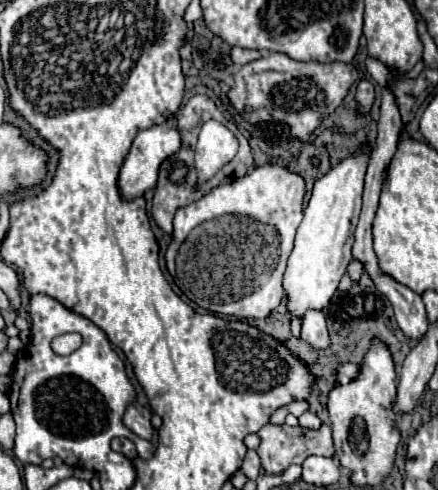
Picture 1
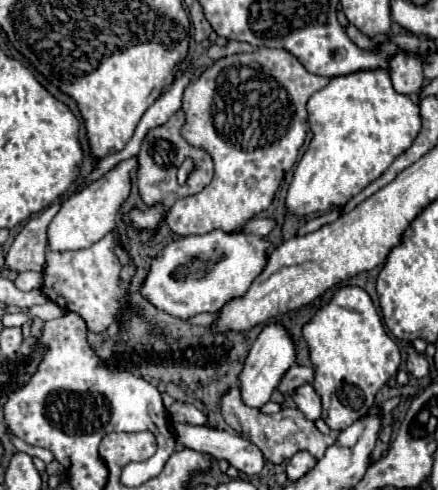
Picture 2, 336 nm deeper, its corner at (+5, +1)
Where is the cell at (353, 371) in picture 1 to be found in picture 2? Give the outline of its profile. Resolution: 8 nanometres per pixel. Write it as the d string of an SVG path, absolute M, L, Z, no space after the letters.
M291 366L285 374L285 378L279 384L279 390L285 394L291 394L297 386L311 384L315 380L315 370L309 366Z

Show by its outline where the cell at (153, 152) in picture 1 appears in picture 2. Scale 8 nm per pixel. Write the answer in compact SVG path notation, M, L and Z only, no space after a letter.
M127 158L119 162L113 170L109 170L103 178L95 180L87 188L83 188L79 194L71 196L69 200L63 200L61 210L51 220L47 236L49 246L53 250L81 250L89 248L97 240L101 240L107 232L111 232L117 226L117 216L121 212L121 206L127 202L131 186L133 186L133 174L137 172L137 158Z

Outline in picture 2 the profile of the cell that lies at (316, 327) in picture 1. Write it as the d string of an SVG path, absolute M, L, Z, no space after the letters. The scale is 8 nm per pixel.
M301 386L297 390L293 390L293 400L297 404L297 408L309 418L315 420L321 416L321 398L319 394L313 390L313 386Z

